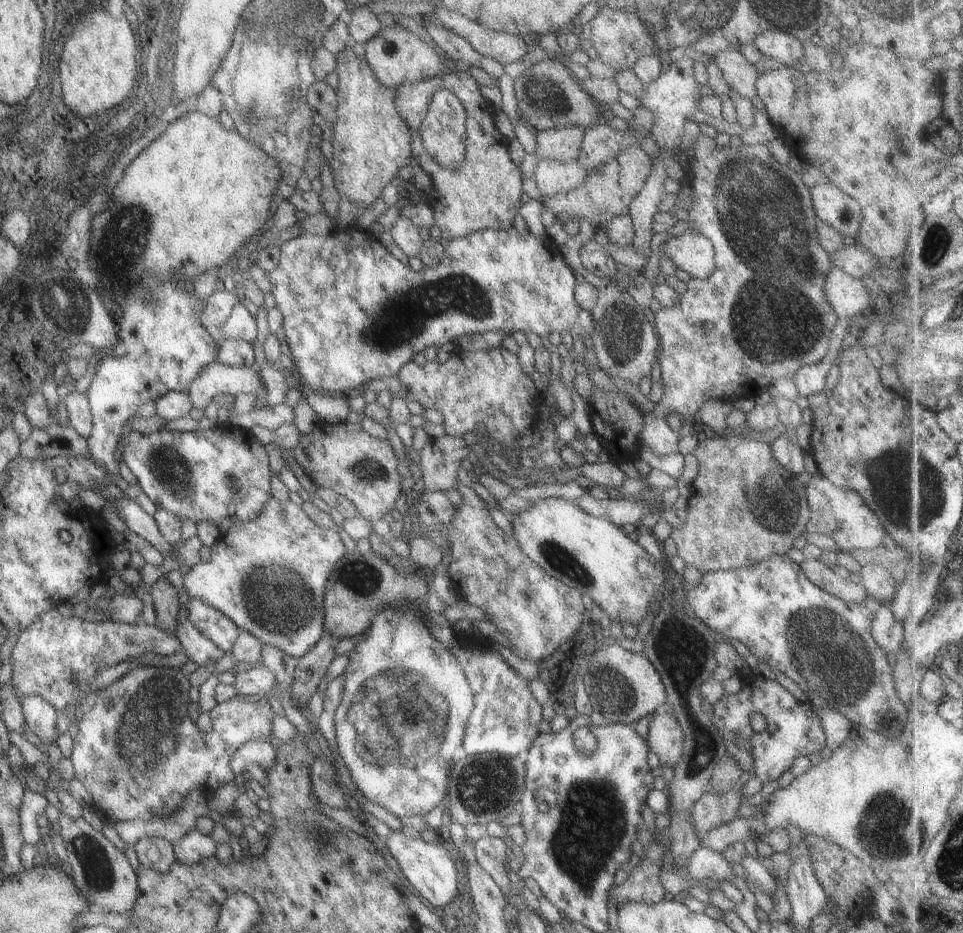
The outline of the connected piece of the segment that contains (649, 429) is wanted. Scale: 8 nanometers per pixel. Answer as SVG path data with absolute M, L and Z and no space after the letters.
M644 413L638 436L641 446L647 446L657 456L678 452L676 446L679 436L667 425L665 417L654 417L651 413Z

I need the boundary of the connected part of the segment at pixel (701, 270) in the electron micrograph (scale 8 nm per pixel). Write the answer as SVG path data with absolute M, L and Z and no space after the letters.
M687 231L662 242L662 253L675 268L687 272L691 278L706 279L714 269L714 250L705 235Z

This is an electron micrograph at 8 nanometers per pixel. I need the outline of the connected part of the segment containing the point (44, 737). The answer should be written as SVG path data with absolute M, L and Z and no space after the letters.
M26 695L20 698L20 707L25 724L44 745L55 741L58 736L55 720L59 713L50 704L36 695Z

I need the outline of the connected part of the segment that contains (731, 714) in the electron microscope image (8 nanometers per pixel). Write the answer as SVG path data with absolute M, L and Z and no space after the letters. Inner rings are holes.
M762 675L754 677L754 684L740 686L735 694L728 693L707 707L709 718L722 734L725 745L734 743L736 738L745 740L753 759L751 774L763 784L776 780L782 772L789 771L797 756L808 756L824 747L824 734L813 706L809 701L796 700L783 686ZM751 714L761 714L765 718L765 728L754 732L749 725Z

